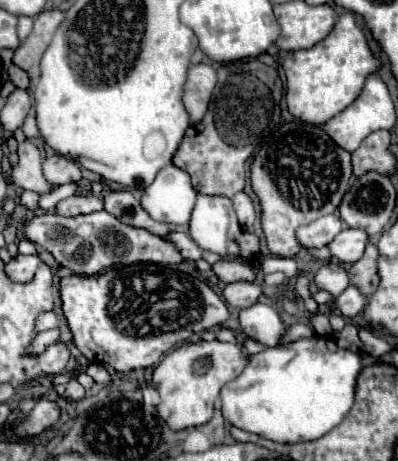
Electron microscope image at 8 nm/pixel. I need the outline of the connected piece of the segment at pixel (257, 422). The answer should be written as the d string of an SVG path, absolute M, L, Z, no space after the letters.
M314 336L282 344L278 348L266 348L264 352L250 356L250 362L244 368L244 372L222 388L220 392L222 416L232 426L258 434L272 442L292 444L292 442L318 440L320 436L336 428L336 424L340 424L340 420L352 408L354 386L362 368L364 366L360 364L360 354L340 348L336 340L330 336Z

